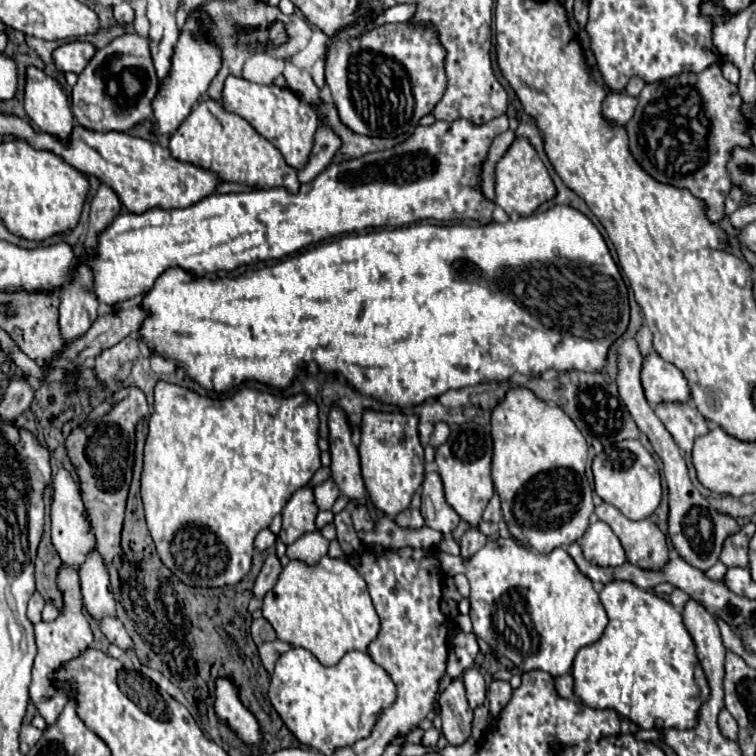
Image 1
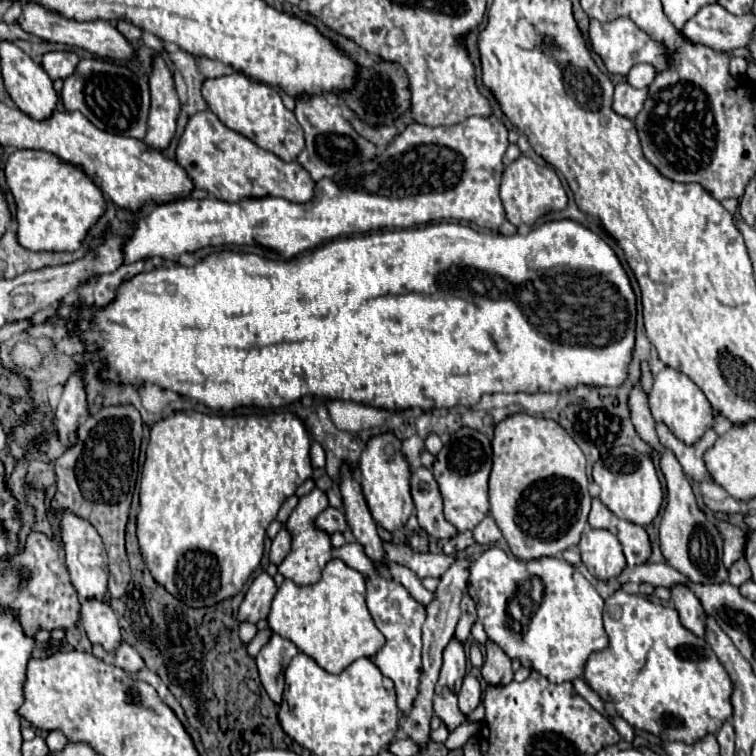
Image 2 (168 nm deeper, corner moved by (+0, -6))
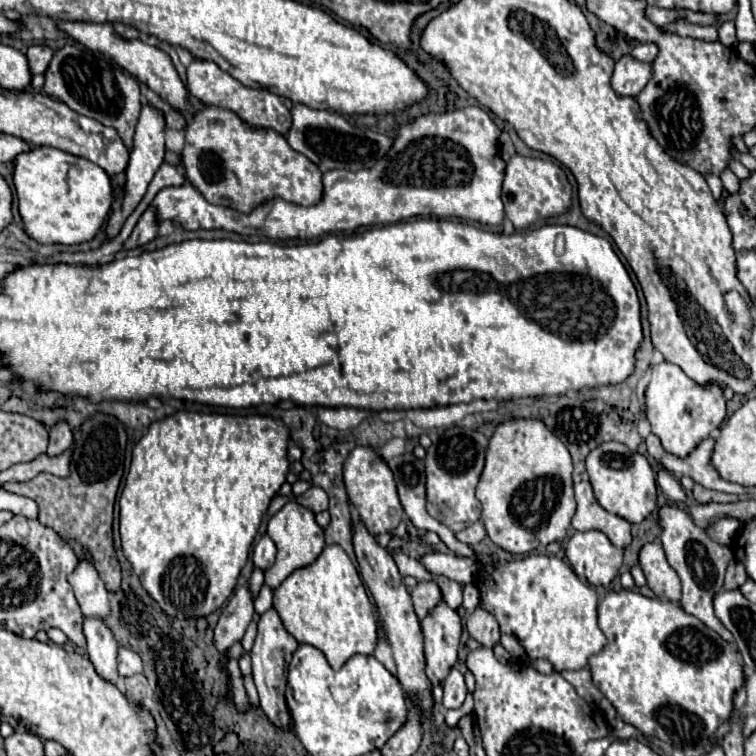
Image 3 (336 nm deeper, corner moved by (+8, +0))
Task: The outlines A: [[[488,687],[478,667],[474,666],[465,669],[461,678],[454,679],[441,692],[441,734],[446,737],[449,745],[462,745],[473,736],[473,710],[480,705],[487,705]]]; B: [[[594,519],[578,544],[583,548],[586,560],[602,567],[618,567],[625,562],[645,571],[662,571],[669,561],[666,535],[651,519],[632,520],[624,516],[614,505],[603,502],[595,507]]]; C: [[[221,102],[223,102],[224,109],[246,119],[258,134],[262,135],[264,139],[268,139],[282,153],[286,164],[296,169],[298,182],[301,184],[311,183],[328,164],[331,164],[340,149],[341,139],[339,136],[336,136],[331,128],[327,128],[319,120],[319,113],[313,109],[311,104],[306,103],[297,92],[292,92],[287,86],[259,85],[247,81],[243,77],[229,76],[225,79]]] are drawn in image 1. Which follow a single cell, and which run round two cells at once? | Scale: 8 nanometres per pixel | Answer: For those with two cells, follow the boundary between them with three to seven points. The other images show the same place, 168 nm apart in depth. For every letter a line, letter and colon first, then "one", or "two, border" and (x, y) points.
A: two, border (461, 678), (467, 703), (472, 710)
B: two, border (594, 518), (603, 520), (611, 528), (621, 544), (627, 561)
C: two, border (320, 121), (315, 130), (311, 153), (308, 156), (307, 162), (297, 172)

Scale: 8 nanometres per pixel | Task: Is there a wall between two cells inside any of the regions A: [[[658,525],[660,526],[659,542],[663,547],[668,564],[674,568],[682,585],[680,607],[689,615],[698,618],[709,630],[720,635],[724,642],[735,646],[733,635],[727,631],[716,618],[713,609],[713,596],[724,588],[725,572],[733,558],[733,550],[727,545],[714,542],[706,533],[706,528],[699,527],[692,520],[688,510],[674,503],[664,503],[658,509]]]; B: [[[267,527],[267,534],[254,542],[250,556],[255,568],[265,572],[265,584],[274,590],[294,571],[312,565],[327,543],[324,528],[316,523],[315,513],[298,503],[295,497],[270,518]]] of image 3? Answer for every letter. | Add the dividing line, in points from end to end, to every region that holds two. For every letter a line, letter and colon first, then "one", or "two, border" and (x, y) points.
A: one
B: two, border (267, 534), (275, 545), (276, 554), (275, 560), (265, 572)

